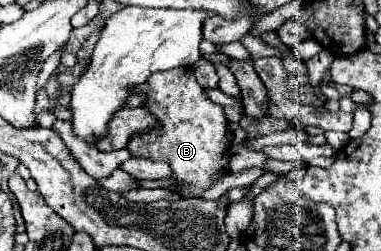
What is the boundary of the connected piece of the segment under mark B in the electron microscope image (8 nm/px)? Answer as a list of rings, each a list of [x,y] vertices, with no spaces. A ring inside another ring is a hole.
[[[191,68],[155,72],[145,84],[135,88],[135,92],[149,94],[145,106],[161,122],[161,132],[141,134],[127,144],[135,156],[167,162],[175,172],[175,180],[189,184],[187,188],[179,188],[179,192],[187,196],[201,194],[213,184],[211,178],[219,170],[229,170],[229,146],[225,144],[227,118],[223,106],[217,106],[203,96],[203,90],[197,84]]]

